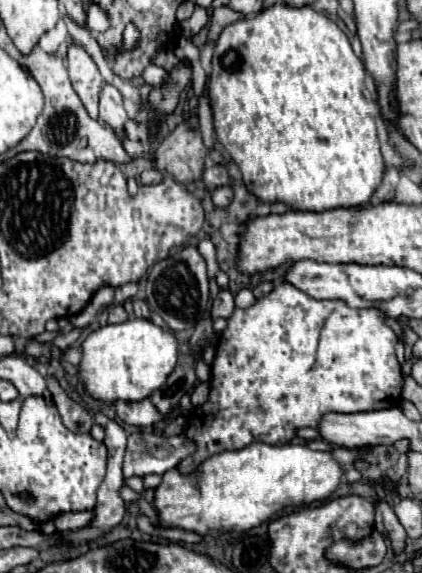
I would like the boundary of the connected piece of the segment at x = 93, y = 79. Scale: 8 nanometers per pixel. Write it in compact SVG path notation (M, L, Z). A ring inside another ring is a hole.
M81 44L69 46L69 76L75 92L79 94L83 106L87 108L89 116L97 120L97 104L99 104L99 90L103 86L103 76L99 74L93 58Z

